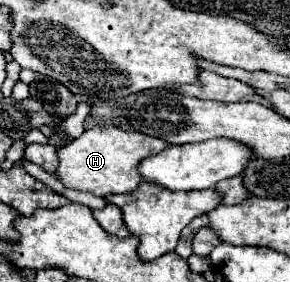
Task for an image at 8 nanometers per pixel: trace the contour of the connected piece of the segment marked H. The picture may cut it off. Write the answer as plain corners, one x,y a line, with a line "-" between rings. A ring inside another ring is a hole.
95,125
95,127
87,129
87,131
83,131
81,137
73,139
69,145
65,145
59,151
59,173
55,177
65,187
81,189
81,191
91,191
91,193
95,193
99,197
103,197
107,193
127,193
127,191
137,189
137,185
141,183
141,175
137,171
139,163
145,157
157,155
157,153
161,153
167,147
169,145
163,139
155,139
151,135
143,135
143,133
137,133
133,129
121,129
121,127
115,127
115,125

